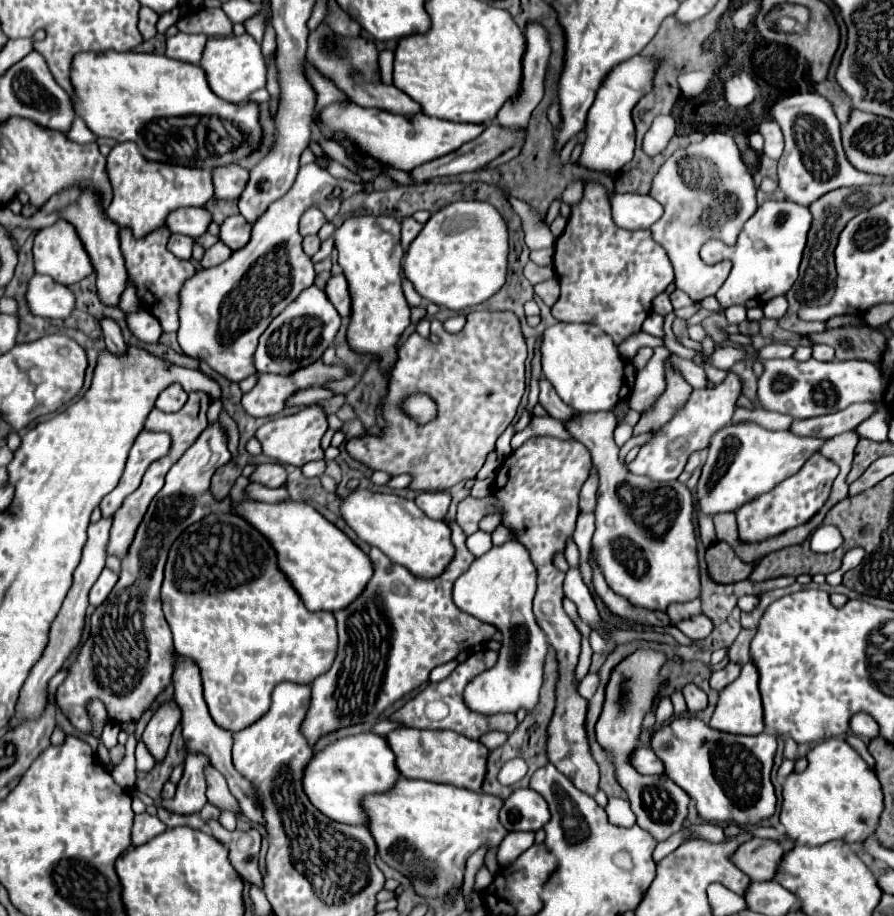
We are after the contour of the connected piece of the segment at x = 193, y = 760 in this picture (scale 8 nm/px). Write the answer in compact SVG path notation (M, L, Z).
M189 754L185 760L187 766L183 770L183 778L177 784L175 796L169 800L169 810L177 814L193 814L207 804L203 766L209 760L201 754Z

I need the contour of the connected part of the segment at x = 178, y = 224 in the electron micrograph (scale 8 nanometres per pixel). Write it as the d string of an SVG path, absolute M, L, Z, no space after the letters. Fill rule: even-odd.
M179 208L169 214L167 228L169 232L197 238L207 232L211 220L211 212L207 212L205 208Z

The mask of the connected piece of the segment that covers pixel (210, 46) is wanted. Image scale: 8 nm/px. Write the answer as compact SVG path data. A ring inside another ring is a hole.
M249 34L241 36L225 36L225 38L209 38L203 54L203 64L201 68L205 70L209 78L211 90L227 100L227 102L243 102L247 100L255 90L265 88L265 76L267 76L267 64L265 56L261 52L261 46L253 40Z

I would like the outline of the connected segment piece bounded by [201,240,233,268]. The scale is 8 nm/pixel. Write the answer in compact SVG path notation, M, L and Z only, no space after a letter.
M219 240L215 246L211 246L211 248L205 252L205 256L203 256L203 260L201 260L201 266L203 266L203 268L219 266L219 264L223 264L227 258L231 258L231 254L233 254L233 250Z

